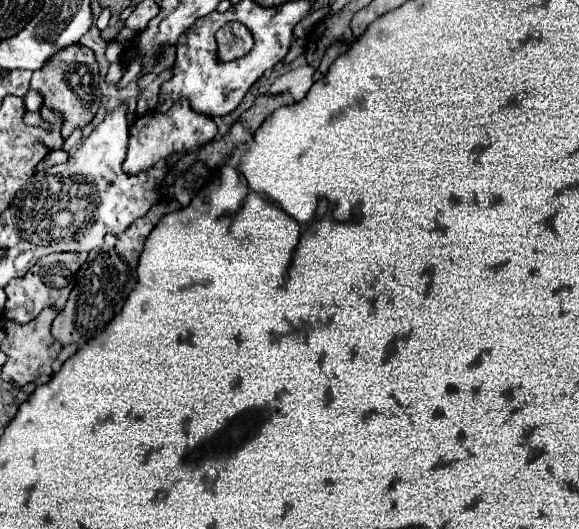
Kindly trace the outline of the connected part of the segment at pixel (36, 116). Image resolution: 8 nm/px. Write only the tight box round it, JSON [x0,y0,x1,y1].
[24,112,52,132]

